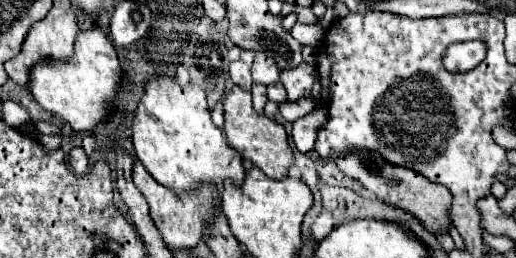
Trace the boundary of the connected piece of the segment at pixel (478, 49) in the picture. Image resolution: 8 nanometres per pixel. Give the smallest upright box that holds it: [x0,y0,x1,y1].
[443,40,485,72]

